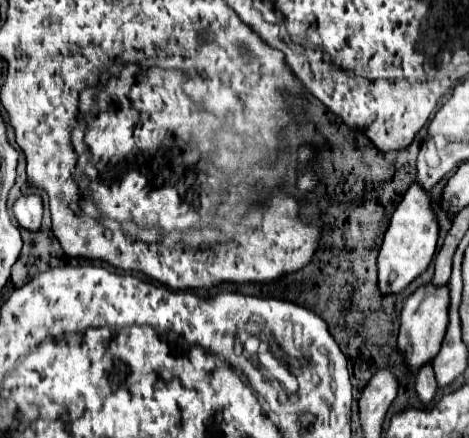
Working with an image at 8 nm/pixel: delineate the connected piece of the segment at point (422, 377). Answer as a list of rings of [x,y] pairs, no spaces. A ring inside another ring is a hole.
[[[425,365],[419,373],[417,373],[417,383],[415,383],[415,391],[421,399],[421,403],[425,407],[429,407],[433,403],[433,397],[437,393],[437,383],[435,383],[435,377],[433,377],[433,367],[431,365]]]

